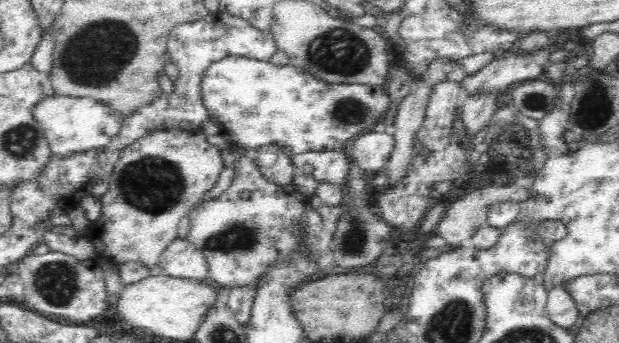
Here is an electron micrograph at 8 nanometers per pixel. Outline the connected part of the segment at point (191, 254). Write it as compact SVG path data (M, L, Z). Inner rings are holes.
M187 238L174 239L160 256L162 273L201 281L208 275L206 258Z

